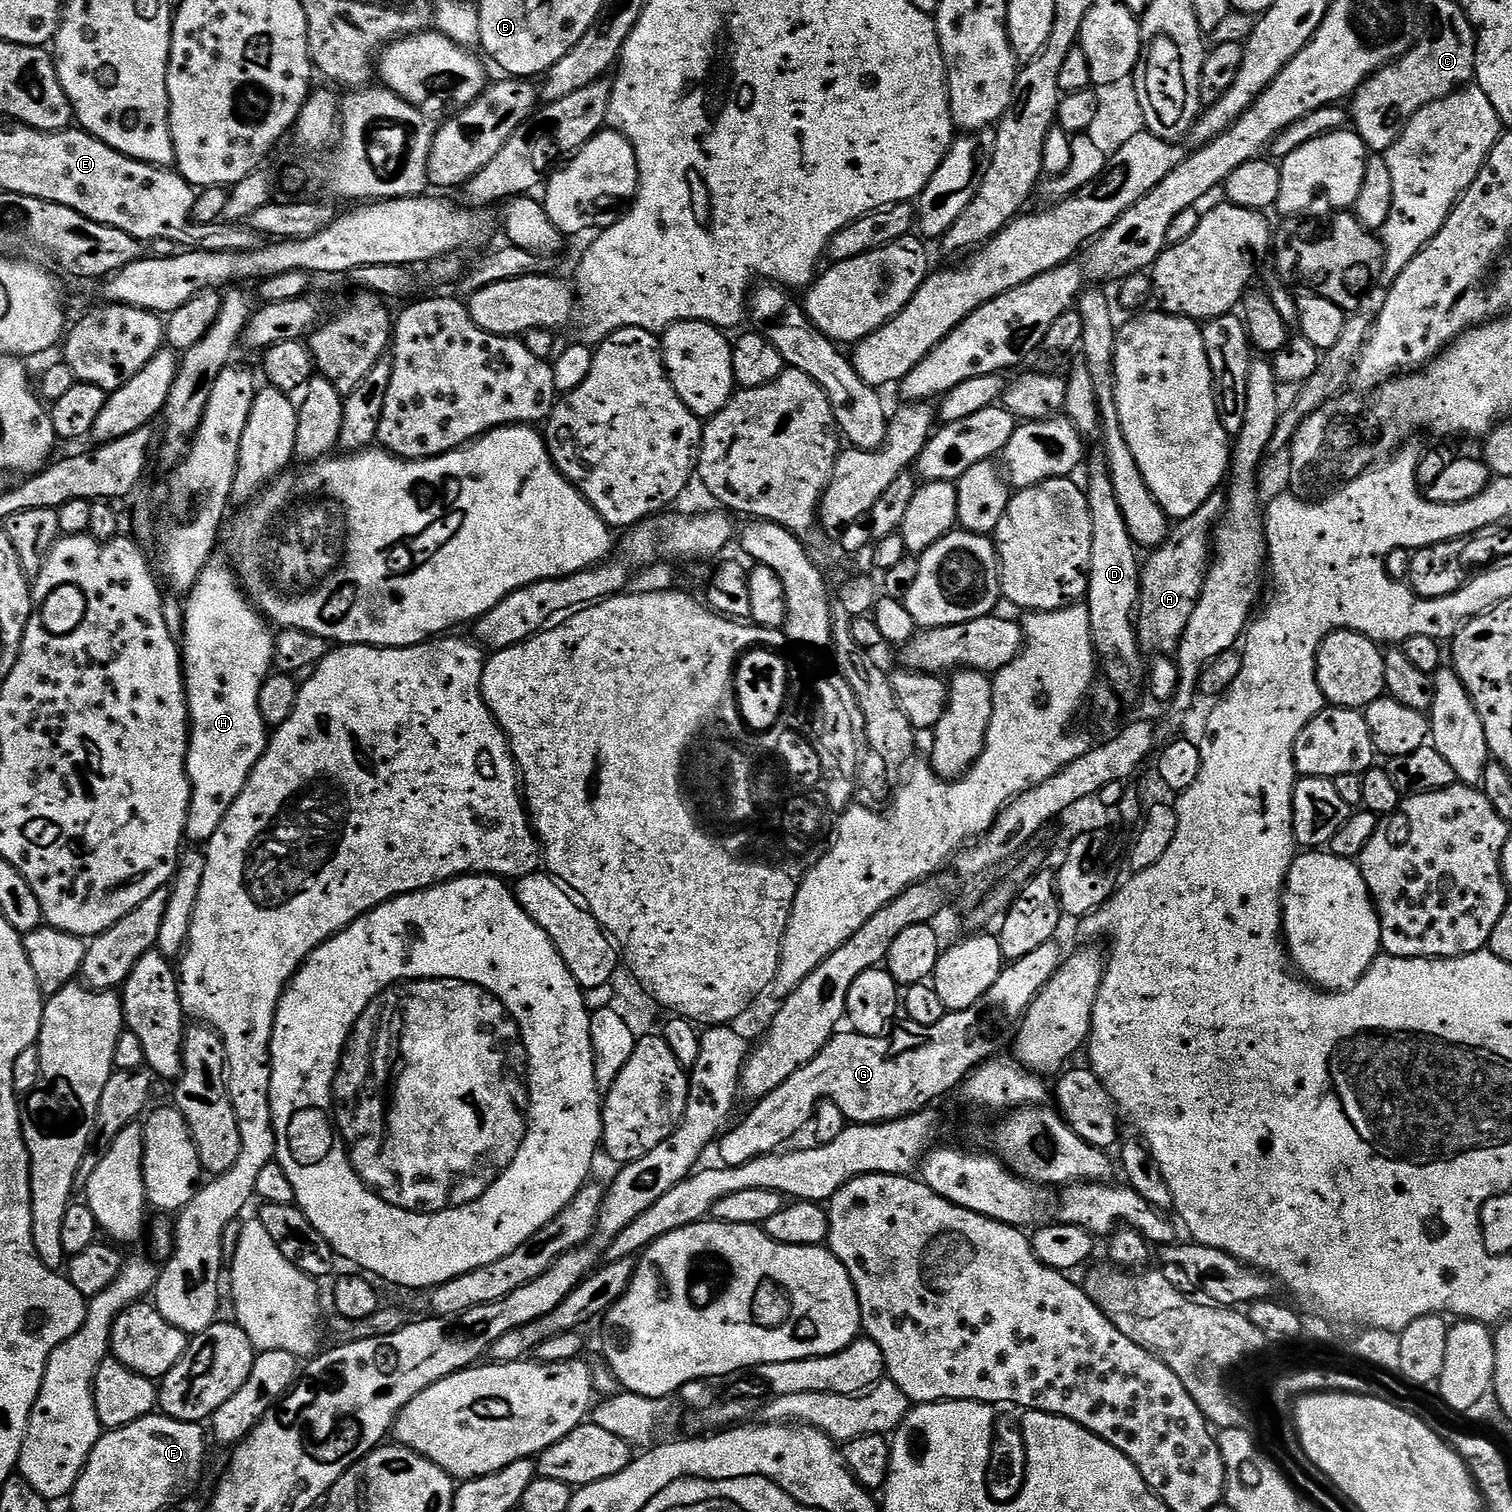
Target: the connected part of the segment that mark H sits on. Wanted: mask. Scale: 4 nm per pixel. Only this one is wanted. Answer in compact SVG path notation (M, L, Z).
M216 562L209 563L208 567L202 570L196 585L186 593L183 605L182 667L190 725L186 763L188 781L192 787L184 831L189 841L207 842L226 818L238 794L242 794L242 790L248 784L248 776L268 749L270 728L264 723L260 713L258 694L274 668L274 632L255 603L246 598L246 592L235 571L231 567L223 568Z

